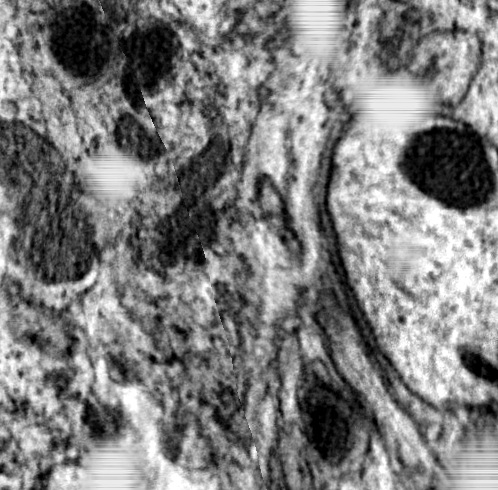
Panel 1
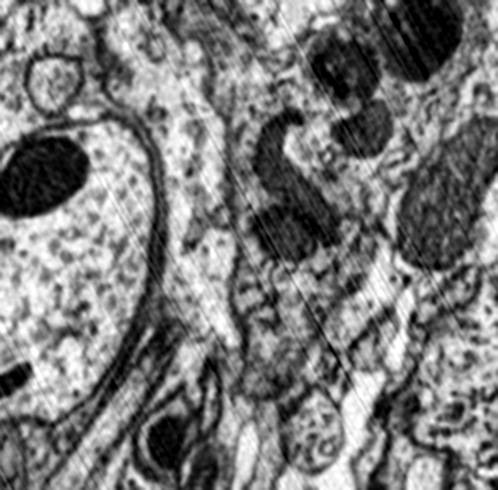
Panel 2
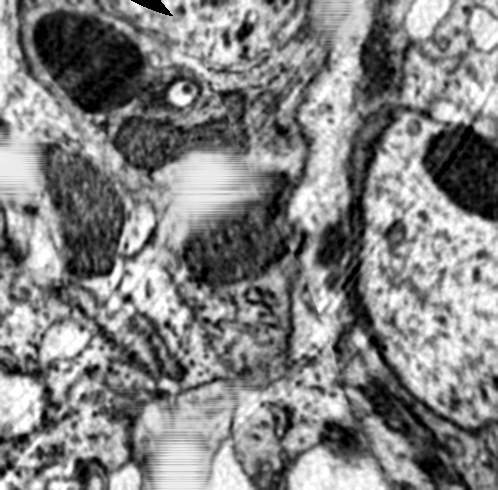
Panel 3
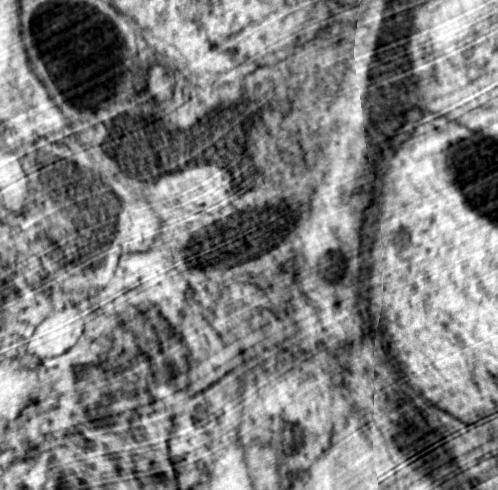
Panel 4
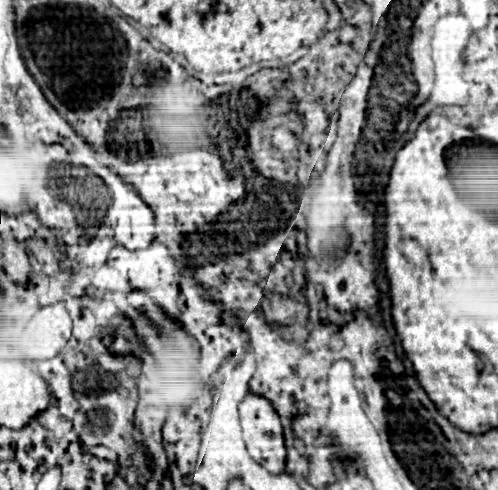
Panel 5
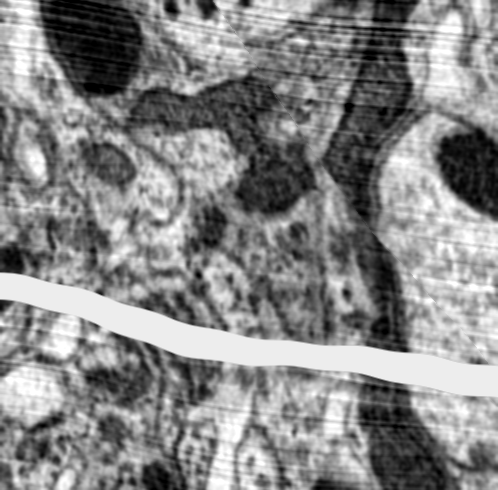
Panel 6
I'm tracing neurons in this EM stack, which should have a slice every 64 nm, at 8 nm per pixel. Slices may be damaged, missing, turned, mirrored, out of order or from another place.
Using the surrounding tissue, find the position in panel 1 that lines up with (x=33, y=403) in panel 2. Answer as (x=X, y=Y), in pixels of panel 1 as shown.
(x=459, y=393)

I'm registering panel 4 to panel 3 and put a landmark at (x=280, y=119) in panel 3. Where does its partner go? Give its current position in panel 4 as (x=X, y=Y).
(x=284, y=142)

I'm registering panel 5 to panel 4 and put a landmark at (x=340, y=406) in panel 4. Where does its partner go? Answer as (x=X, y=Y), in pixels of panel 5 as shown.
(x=339, y=381)

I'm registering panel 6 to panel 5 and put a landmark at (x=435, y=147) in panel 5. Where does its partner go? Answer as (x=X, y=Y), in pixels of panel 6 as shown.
(x=423, y=137)

